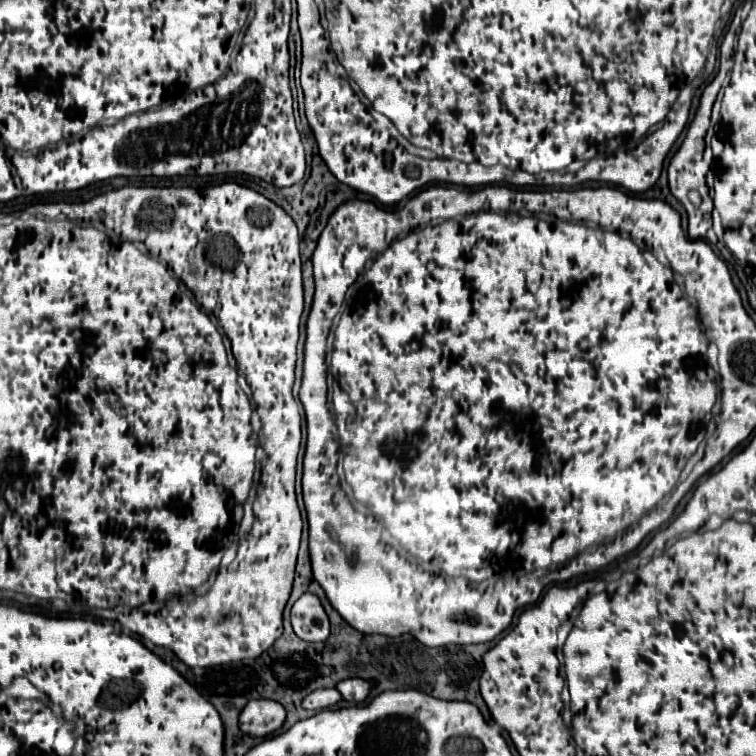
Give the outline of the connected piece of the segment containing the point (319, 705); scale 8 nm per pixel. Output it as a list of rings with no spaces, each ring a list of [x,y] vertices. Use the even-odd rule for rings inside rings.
[[[336,688],[314,690],[314,692],[310,692],[310,694],[302,700],[302,708],[304,708],[304,710],[324,710],[324,708],[334,706],[338,700],[342,700],[342,696],[338,694]]]

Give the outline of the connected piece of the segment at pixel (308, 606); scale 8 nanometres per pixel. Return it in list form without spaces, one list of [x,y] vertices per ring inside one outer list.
[[[304,594],[292,606],[292,628],[306,642],[324,642],[330,634],[328,616],[314,594]]]

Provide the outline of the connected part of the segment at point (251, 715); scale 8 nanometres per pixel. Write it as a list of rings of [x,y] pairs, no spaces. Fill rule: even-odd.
[[[250,700],[240,712],[238,728],[248,736],[268,736],[278,730],[286,718],[284,706],[272,700]]]

